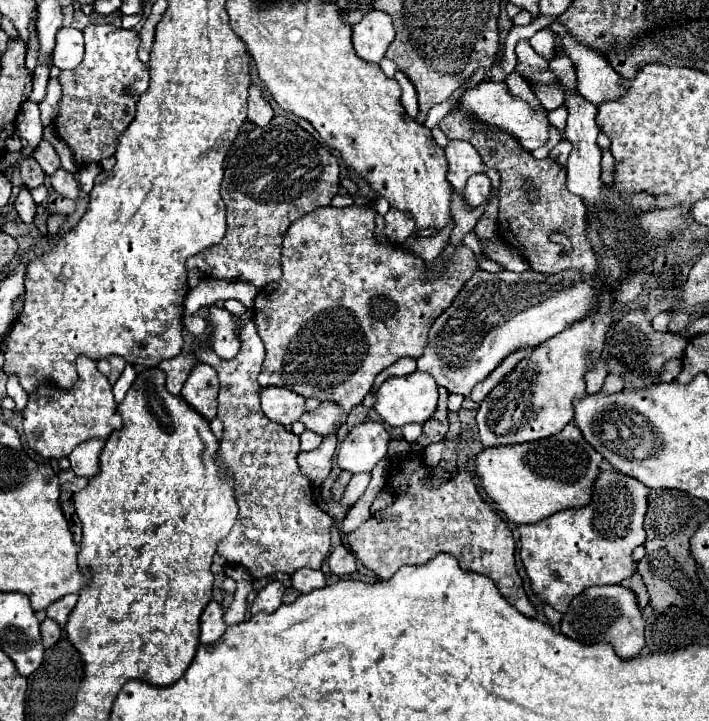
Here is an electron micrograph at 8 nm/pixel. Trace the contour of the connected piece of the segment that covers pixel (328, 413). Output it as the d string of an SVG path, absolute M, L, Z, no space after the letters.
M322 401L320 407L304 413L300 417L300 421L306 425L306 429L310 429L322 437L328 437L336 429L340 429L340 417L342 417L342 411L340 411L340 407L336 407L336 403Z

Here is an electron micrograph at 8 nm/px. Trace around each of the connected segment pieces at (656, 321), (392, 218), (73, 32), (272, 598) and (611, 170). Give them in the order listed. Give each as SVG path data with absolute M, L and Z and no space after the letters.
M664 311L664 313L660 313L660 315L656 315L656 317L652 319L652 327L654 327L658 333L668 333L672 319L674 319L674 313L672 313L672 311Z
M390 209L384 219L386 219L384 233L386 233L386 237L388 237L392 243L402 243L402 241L408 239L408 237L412 235L412 231L414 231L412 219L408 219L408 215L402 213L402 211Z
M62 27L56 35L54 65L58 69L74 69L84 57L84 35L80 29Z
M272 581L270 585L266 585L258 593L258 597L254 599L250 611L252 613L260 613L260 611L272 613L272 611L276 611L282 605L282 593L284 593L284 585L280 581Z
M602 149L602 181L610 185L614 179L614 173L616 173L616 161L612 159L610 149Z

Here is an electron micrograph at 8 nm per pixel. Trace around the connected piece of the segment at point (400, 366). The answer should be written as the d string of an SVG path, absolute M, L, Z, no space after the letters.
M405 357L398 360L396 363L389 366L376 376L372 391L377 392L378 387L380 387L380 385L386 381L388 377L408 375L414 372L416 368L416 359Z

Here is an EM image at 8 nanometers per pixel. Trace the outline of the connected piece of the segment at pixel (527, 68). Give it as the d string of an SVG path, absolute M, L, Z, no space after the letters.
M522 39L518 41L516 45L516 55L518 55L518 65L516 65L516 71L522 73L522 75L528 75L532 71L542 71L548 67L548 61L542 59L530 45L530 41Z

